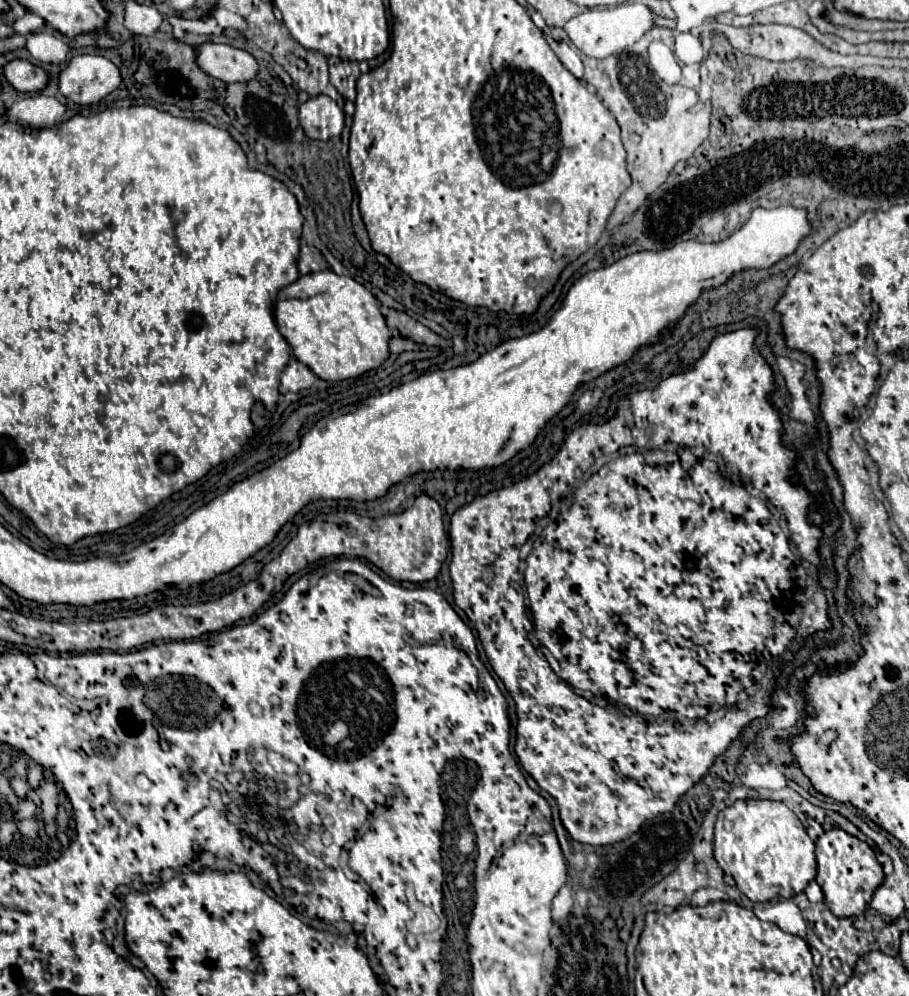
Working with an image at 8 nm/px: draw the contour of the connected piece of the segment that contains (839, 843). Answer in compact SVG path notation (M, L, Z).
M834 828L824 832L816 840L816 860L818 860L816 882L824 892L824 902L830 908L830 912L838 918L860 916L860 912L868 908L876 888L884 880L884 872L880 862L876 860L874 850L866 842L844 832L842 828Z

